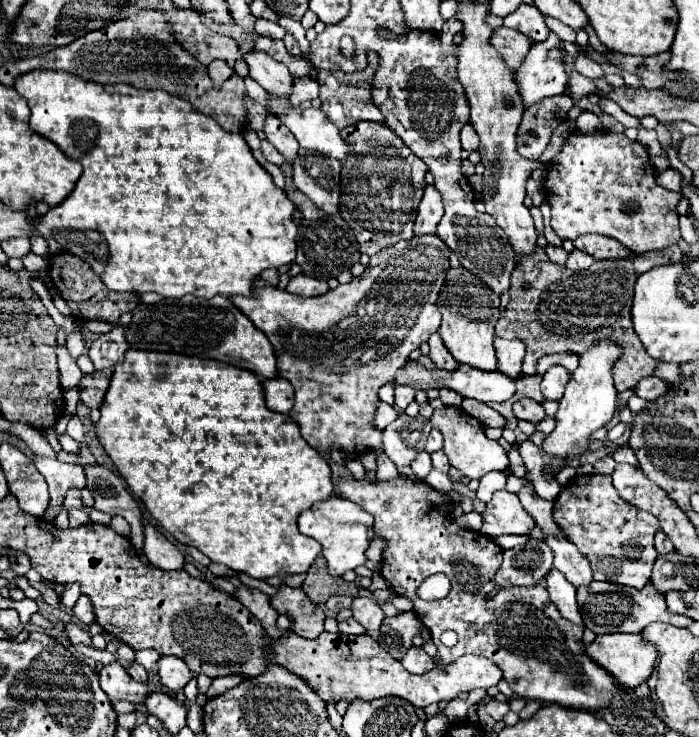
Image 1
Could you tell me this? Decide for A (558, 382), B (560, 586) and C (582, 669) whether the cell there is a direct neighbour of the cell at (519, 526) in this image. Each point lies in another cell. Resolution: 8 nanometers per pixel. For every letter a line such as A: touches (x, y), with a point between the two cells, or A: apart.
A: apart
B: apart
C: touches (486, 536)

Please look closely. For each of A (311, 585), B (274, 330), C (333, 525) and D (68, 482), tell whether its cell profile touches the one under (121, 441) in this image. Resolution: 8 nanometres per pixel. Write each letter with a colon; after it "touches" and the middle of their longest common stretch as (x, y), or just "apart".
A: touches (312, 563)
B: touches (302, 435)
C: touches (305, 534)
D: apart

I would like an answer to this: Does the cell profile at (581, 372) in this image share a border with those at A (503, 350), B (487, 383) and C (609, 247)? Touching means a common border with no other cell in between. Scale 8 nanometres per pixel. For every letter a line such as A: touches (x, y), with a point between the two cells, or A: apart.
A: apart
B: apart
C: apart

